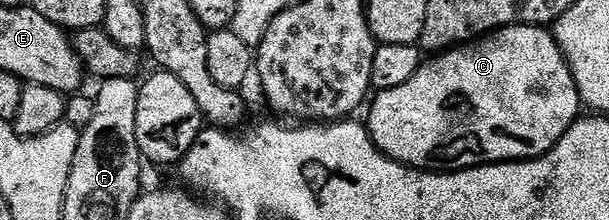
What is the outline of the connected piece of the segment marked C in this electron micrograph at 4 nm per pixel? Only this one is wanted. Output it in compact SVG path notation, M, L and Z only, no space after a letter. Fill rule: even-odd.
M502 26L484 35L483 38L465 42L463 46L454 46L451 50L437 53L429 58L432 58L429 62L428 59L421 61L418 72L414 72L414 76L410 76L406 84L398 84L398 88L379 91L375 95L376 99L375 97L371 99L372 107L370 107L371 102L367 107L369 110L366 125L372 143L387 158L392 158L403 166L412 166L416 170L425 172L451 172L471 170L473 166L490 166L498 162L523 162L530 158L540 158L546 152L550 152L550 148L554 148L554 144L558 144L558 140L562 140L564 133L576 123L577 118L581 117L582 103L578 96L578 88L574 84L574 76L558 48L551 29L542 26Z

